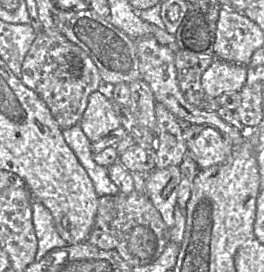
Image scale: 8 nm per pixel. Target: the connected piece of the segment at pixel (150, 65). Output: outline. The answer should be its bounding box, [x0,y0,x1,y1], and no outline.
[135,37,243,144]

